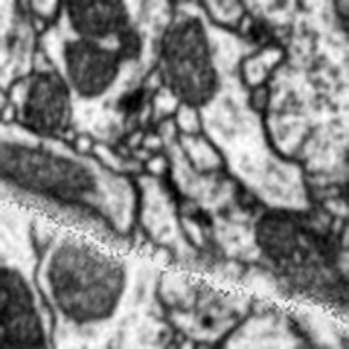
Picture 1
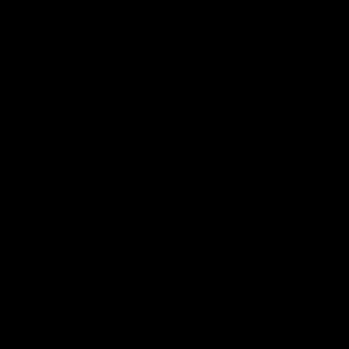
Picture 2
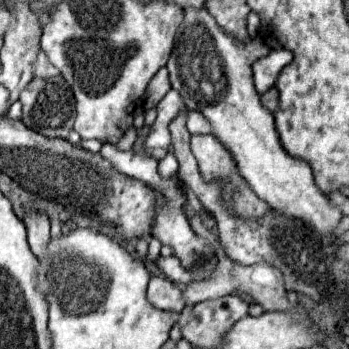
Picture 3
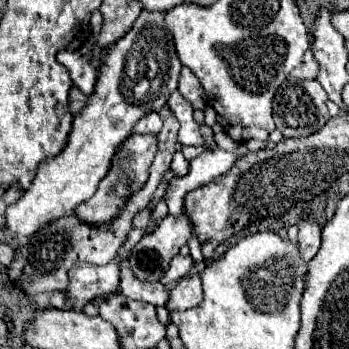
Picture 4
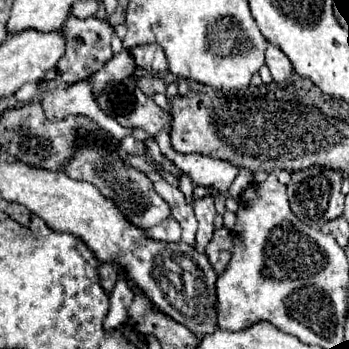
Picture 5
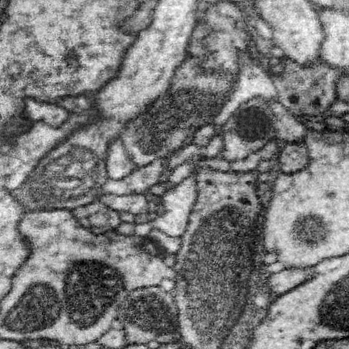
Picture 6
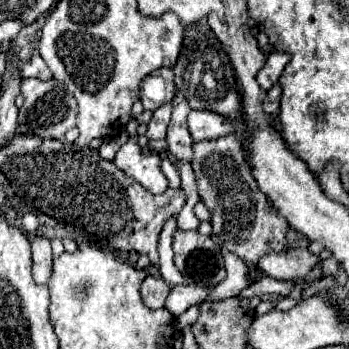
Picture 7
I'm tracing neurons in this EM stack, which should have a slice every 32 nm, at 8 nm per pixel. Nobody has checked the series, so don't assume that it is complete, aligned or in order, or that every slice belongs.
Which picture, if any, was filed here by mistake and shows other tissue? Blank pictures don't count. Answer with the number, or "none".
none

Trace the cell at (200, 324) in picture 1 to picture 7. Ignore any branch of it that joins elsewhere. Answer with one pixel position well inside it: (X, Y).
(220, 331)

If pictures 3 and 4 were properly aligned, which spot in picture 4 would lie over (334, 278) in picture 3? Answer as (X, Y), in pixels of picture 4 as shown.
(14, 278)

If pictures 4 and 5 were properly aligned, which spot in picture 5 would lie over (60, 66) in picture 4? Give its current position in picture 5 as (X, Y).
(104, 315)

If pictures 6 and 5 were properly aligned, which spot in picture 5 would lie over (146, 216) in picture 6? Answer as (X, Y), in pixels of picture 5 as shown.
(217, 201)

